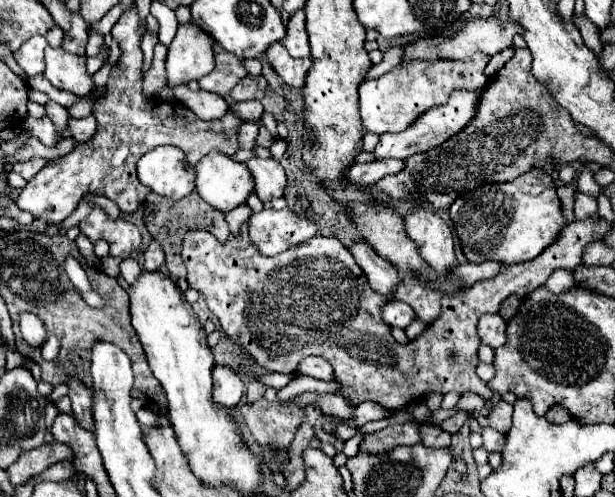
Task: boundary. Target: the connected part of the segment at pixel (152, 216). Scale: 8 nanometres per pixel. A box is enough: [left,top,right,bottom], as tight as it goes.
[144,191,228,279]

